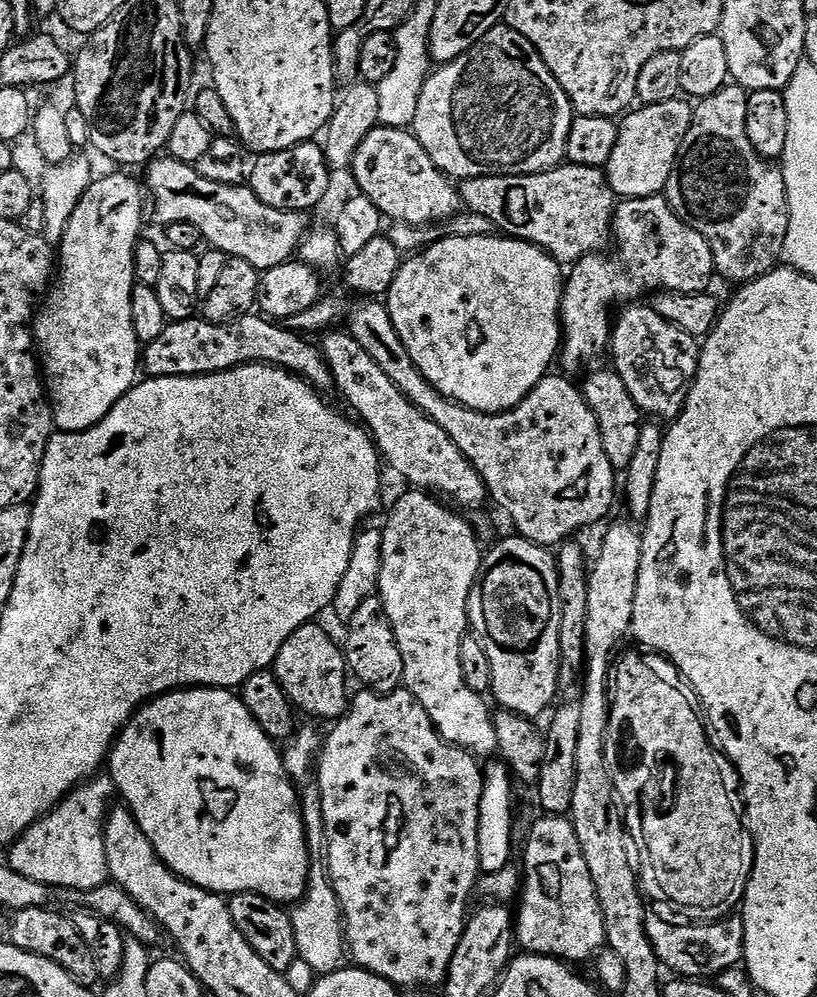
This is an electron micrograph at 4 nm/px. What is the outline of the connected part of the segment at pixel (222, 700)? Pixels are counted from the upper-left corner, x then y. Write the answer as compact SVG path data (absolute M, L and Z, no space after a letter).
M199 686L177 688L174 692L167 692L154 700L147 701L137 708L135 714L128 719L128 723L121 728L112 751L108 754L106 772L116 784L119 799L131 812L138 826L142 826L142 834L150 838L150 846L154 846L160 861L174 875L189 880L191 884L204 888L207 892L223 894L228 898L235 896L237 892L253 892L262 894L262 898L273 900L281 906L292 906L304 899L313 857L308 851L308 834L304 831L304 815L300 813L298 788L289 777L277 741L269 738L262 730L262 726L254 722L254 714L246 710L243 700L235 691L227 688L201 688Z

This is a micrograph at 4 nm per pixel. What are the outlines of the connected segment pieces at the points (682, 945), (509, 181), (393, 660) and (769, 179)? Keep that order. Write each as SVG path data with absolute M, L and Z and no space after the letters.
M654 910L646 911L646 934L654 946L661 965L680 978L704 980L719 977L744 959L744 922L740 918L720 918L715 922L683 922L671 924Z
M565 163L548 172L532 173L529 176L470 177L459 185L458 191L465 209L469 208L474 215L489 220L496 227L493 229L509 237L538 245L549 256L560 261L561 265L571 266L583 256L591 256L609 247L614 193L608 186L607 175L601 169Z
M379 595L366 598L358 610L346 621L348 637L342 640L344 659L348 662L348 671L353 677L361 680L365 689L379 692L397 691L404 682L404 663L402 650L398 650L398 642L394 638L394 630L390 626L390 618L386 618L386 610L382 606Z
M725 86L713 96L701 99L695 105L690 130L680 147L680 157L676 168L670 174L666 189L668 205L706 242L714 254L716 276L719 279L733 280L733 285L747 284L765 276L781 263L788 229L788 199L784 173L775 163L763 160L750 146L746 134L746 106L748 92L739 86Z

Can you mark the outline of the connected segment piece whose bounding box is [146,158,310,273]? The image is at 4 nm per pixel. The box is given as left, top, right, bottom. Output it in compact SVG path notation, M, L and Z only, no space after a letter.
M156 158L147 165L148 184L146 180L146 192L150 197L150 208L156 211L156 220L160 226L167 226L174 222L190 222L190 226L198 226L201 237L208 240L213 249L222 251L229 258L245 259L250 266L259 273L270 270L274 266L287 264L299 253L300 243L304 241L309 231L309 213L307 211L284 211L274 209L260 201L250 187L239 184L223 184L222 182L210 182L210 178L202 178L195 166L183 164L173 158Z

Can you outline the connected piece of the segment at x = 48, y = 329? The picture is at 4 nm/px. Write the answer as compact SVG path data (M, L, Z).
M116 170L113 176L104 176L101 180L100 177L93 179L91 186L86 190L86 194L82 194L82 198L78 202L74 214L70 216L70 222L66 226L64 236L58 245L58 279L49 287L48 294L44 297L32 325L34 348L39 356L38 363L42 369L42 379L48 394L48 402L52 405L52 418L55 427L62 432L81 432L87 428L93 428L98 422L102 422L102 418L106 418L106 414L110 414L112 407L137 384L138 375L136 376L136 371L139 373L142 368L142 345L134 334L134 322L130 318L130 294L132 293L132 285L136 283L134 250L142 239L140 227L144 224L146 192L141 181L139 184L134 177L123 176L120 172L123 171Z

